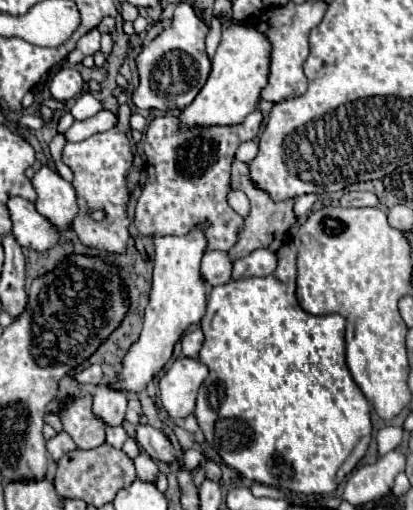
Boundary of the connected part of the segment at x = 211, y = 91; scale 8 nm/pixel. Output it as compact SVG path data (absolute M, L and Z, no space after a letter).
M225 22L221 42L213 56L213 70L207 84L197 98L181 112L181 126L213 126L213 124L239 124L249 112L255 110L261 90L267 86L271 64L271 42L263 32L241 22Z

